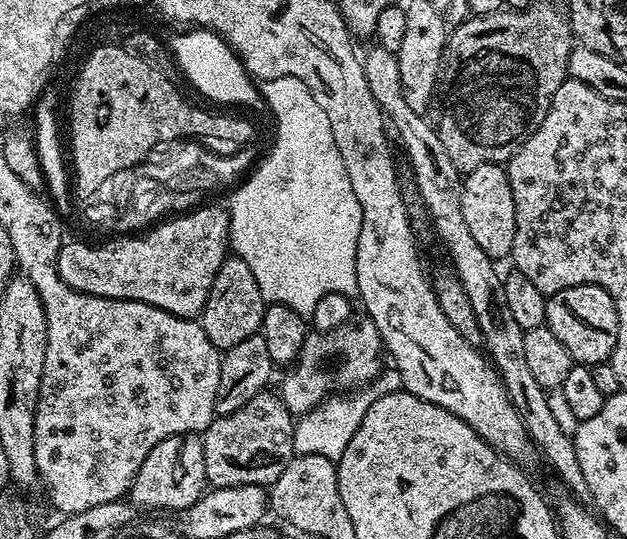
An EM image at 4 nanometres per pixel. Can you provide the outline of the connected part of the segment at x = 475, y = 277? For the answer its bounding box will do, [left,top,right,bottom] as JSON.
[361,45,591,500]

